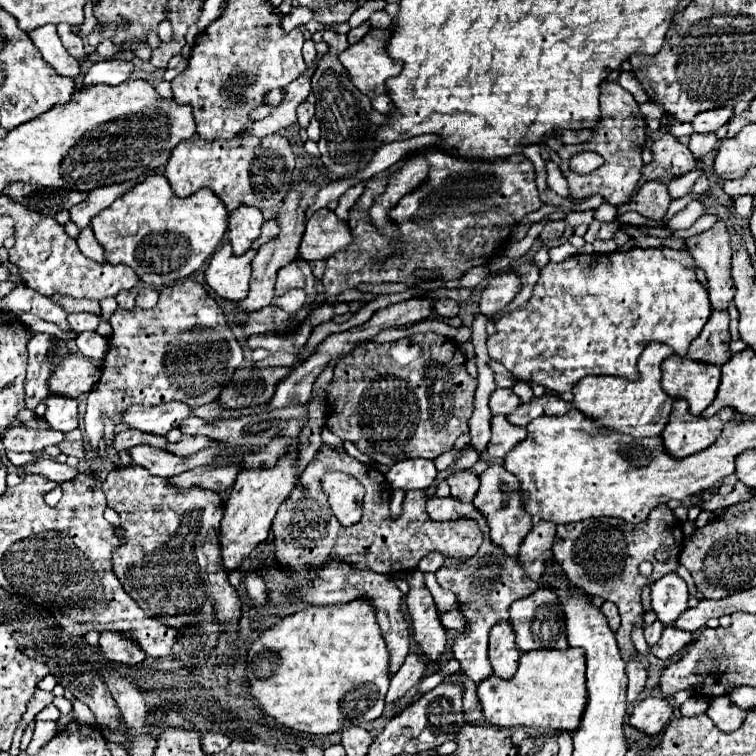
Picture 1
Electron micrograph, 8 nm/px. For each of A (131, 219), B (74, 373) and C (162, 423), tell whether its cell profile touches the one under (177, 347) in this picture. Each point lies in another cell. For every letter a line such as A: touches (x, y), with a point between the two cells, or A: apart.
A: touches (172, 283)
B: touches (99, 380)
C: touches (152, 406)

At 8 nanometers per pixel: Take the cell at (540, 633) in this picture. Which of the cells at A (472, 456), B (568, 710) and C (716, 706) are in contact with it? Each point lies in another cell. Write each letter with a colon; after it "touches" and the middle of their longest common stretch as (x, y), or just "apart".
A: apart
B: touches (545, 648)
C: apart

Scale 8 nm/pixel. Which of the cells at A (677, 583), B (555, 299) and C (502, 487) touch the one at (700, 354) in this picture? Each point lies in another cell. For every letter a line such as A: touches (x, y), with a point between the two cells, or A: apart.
A: apart
B: touches (699, 333)
C: apart

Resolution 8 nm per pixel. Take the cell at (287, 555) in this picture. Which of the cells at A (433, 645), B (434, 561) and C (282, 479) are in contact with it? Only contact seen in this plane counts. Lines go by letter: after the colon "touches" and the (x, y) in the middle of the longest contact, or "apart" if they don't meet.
A: touches (410, 570)
B: touches (430, 552)
C: touches (281, 504)

